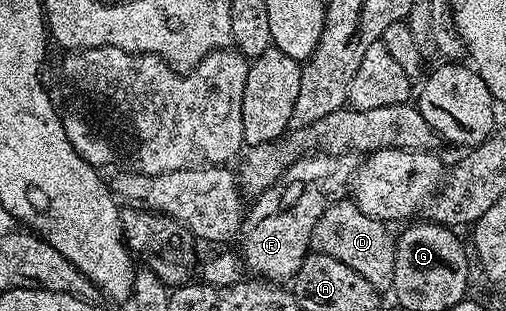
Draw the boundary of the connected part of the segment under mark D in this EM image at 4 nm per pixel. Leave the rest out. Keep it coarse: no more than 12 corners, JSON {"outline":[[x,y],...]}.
{"outline":[[350,199],[313,226],[311,248],[374,288],[393,282],[396,237]]}

